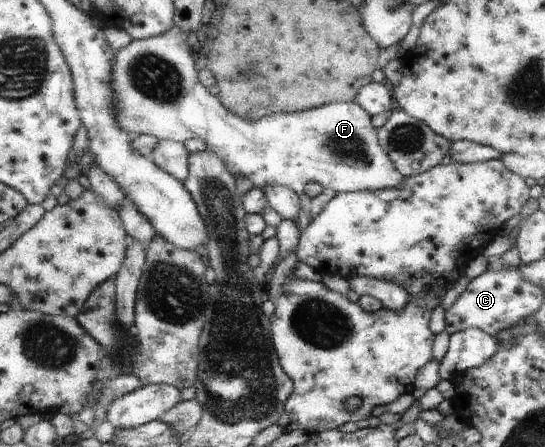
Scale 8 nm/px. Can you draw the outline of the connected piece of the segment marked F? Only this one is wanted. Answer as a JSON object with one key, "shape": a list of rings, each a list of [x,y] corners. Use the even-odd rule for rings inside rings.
{"shape":[[[175,24],[172,30],[165,32],[161,35],[153,36],[152,38],[142,40],[131,40],[124,48],[117,51],[113,62],[113,77],[112,87],[116,89],[116,107],[120,109],[120,127],[125,132],[138,133],[140,135],[149,134],[158,137],[160,140],[175,140],[178,142],[184,142],[191,138],[199,138],[205,140],[208,145],[208,149],[214,151],[219,158],[221,158],[229,171],[235,175],[243,175],[254,183],[255,188],[265,189],[267,186],[285,186],[290,187],[298,194],[305,193],[307,185],[311,185],[313,182],[320,183],[326,188],[333,188],[337,193],[341,192],[358,192],[358,191],[381,191],[386,189],[400,188],[406,180],[404,175],[401,175],[400,170],[393,163],[393,160],[389,157],[389,154],[381,147],[380,139],[378,138],[378,128],[373,127],[371,123],[371,114],[365,111],[364,107],[361,107],[357,102],[333,102],[320,108],[311,108],[310,110],[288,113],[288,114],[275,114],[272,116],[264,117],[262,120],[246,120],[244,117],[239,116],[237,113],[227,111],[221,103],[221,98],[218,95],[209,93],[209,89],[205,87],[205,84],[201,83],[199,79],[200,72],[197,72],[197,55],[194,54],[193,49],[189,47],[189,43],[183,39],[183,30]]]}

